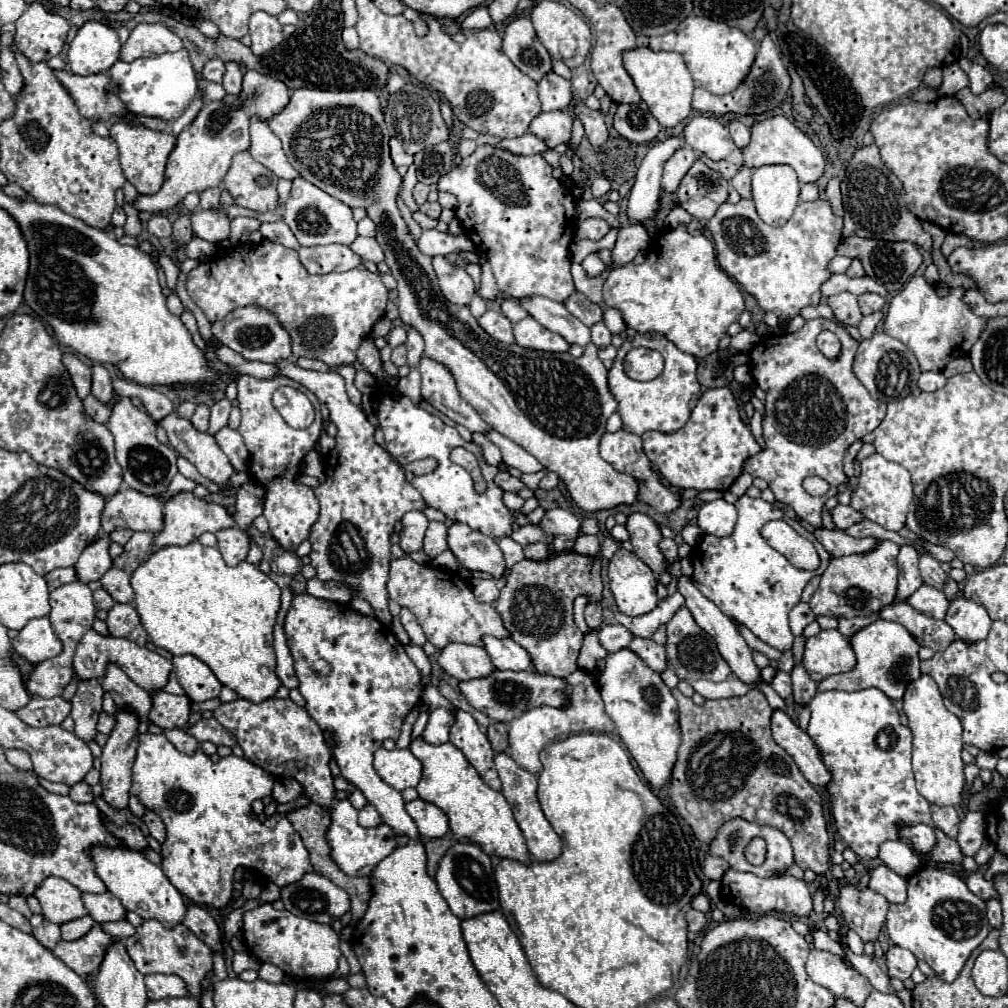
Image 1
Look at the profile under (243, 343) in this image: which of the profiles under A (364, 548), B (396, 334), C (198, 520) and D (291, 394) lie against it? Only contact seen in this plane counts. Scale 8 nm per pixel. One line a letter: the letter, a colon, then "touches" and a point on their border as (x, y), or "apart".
A: touches (282, 358)
B: apart
C: apart
D: apart

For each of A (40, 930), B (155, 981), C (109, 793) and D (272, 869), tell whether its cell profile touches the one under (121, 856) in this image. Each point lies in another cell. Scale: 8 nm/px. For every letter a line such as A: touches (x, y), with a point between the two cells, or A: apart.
A: apart
B: apart
C: apart
D: touches (172, 884)

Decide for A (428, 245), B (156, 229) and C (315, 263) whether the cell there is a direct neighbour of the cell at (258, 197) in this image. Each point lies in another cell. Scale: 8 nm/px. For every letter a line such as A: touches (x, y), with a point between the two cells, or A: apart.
A: apart
B: apart
C: apart

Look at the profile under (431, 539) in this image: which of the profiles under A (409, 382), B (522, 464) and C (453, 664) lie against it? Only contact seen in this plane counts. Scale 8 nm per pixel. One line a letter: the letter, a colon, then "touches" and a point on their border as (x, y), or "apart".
A: apart
B: apart
C: apart

